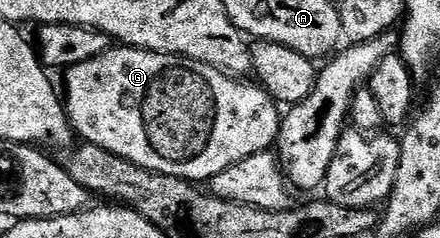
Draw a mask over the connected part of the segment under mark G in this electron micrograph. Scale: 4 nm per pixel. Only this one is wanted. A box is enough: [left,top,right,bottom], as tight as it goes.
[64,47,280,183]

